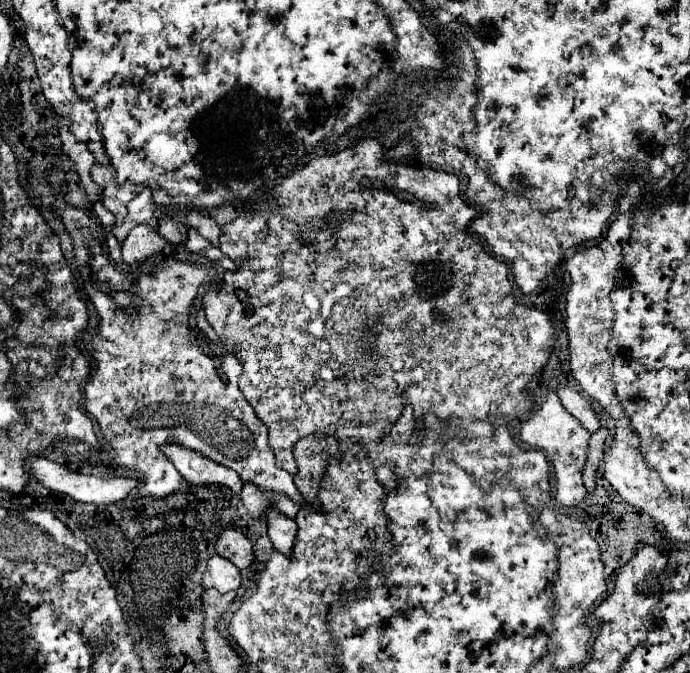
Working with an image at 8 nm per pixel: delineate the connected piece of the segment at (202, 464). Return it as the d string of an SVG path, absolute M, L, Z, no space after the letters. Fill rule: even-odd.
M178 442L162 444L162 452L172 460L176 470L192 484L212 484L212 482L216 482L216 484L228 486L236 494L244 486L244 482L240 480L240 476L234 470L206 458L204 454L198 454L196 450L178 446Z

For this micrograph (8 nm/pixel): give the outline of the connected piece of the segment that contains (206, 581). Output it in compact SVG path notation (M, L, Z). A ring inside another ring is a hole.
M212 556L208 560L206 574L202 578L202 584L206 588L216 588L218 592L230 592L240 588L240 570L222 556Z

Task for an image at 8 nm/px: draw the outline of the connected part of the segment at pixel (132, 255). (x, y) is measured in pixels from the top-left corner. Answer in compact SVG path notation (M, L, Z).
M140 224L130 230L128 238L122 242L122 256L124 262L132 268L136 268L140 262L146 262L150 256L162 252L166 246L166 240L154 232L148 224Z

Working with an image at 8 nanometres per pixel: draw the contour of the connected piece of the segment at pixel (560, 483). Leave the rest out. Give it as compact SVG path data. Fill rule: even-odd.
M550 392L540 410L536 410L536 416L524 422L520 436L524 444L550 456L556 474L556 500L566 508L580 504L586 498L586 488L582 484L582 470L586 464L586 446L590 434L580 426L580 422L572 414L564 410L564 406L560 406L560 398L556 396L556 392Z

